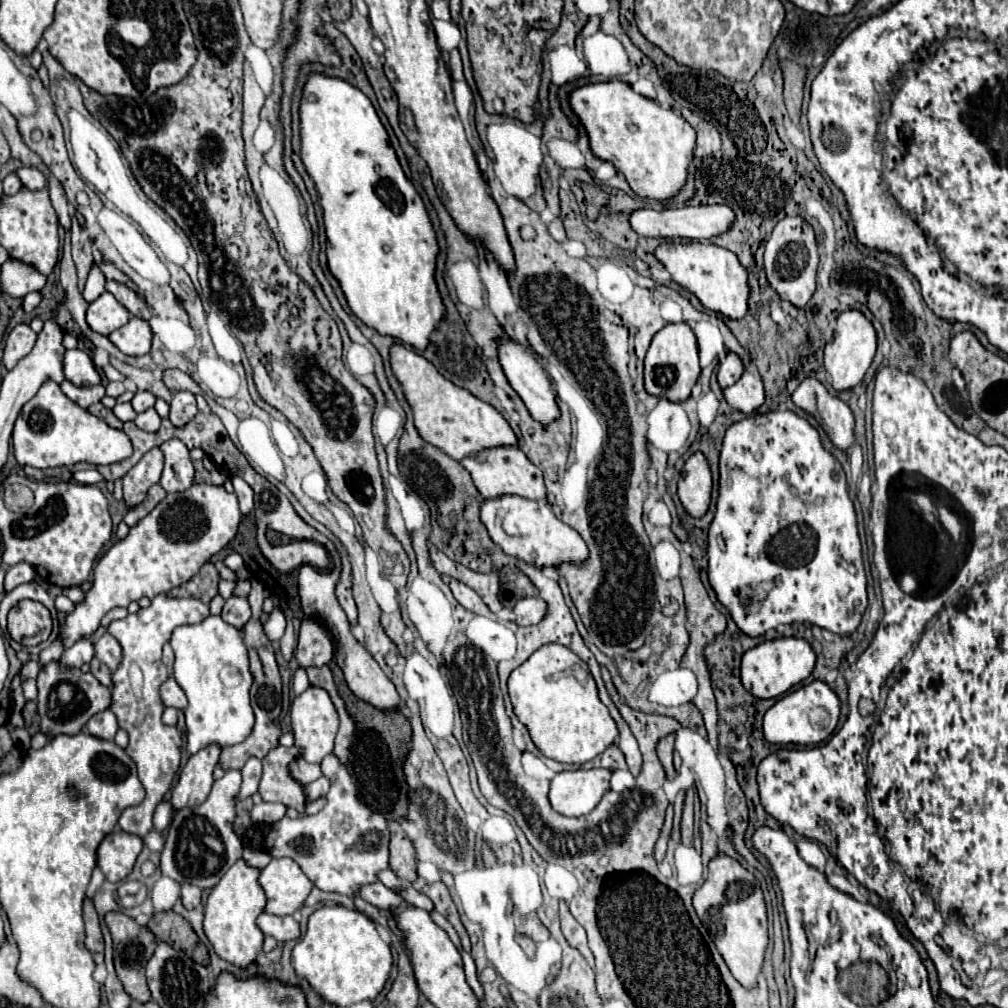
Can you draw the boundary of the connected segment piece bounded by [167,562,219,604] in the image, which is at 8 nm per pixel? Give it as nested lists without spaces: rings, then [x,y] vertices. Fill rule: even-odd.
[[[207,562],[189,582],[171,588],[167,592],[167,596],[171,596],[171,598],[191,596],[191,598],[199,598],[205,604],[209,604],[211,598],[217,596],[217,584],[219,584],[219,572],[211,562]]]

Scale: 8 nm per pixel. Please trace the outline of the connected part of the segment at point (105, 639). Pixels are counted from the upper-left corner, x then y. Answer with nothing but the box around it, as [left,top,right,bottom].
[95,632,123,672]

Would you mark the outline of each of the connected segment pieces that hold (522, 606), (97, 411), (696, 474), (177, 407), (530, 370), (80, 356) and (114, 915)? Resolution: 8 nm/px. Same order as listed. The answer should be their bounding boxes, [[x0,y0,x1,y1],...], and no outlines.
[[515,598,547,626],[89,404,123,428],[677,452,713,518],[169,392,199,426],[499,340,559,424],[63,348,101,386],[105,912,157,1002]]

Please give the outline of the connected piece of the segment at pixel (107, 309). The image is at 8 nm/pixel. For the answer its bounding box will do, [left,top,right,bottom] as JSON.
[87,292,131,336]

